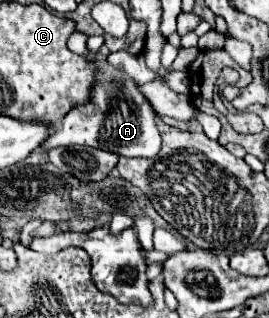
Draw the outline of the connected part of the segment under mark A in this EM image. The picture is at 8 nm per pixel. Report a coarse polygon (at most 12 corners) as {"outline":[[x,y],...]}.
{"outline":[[86,49],[97,64],[90,103],[72,109],[44,151],[88,145],[124,157],[154,157],[160,133],[136,83]]}

